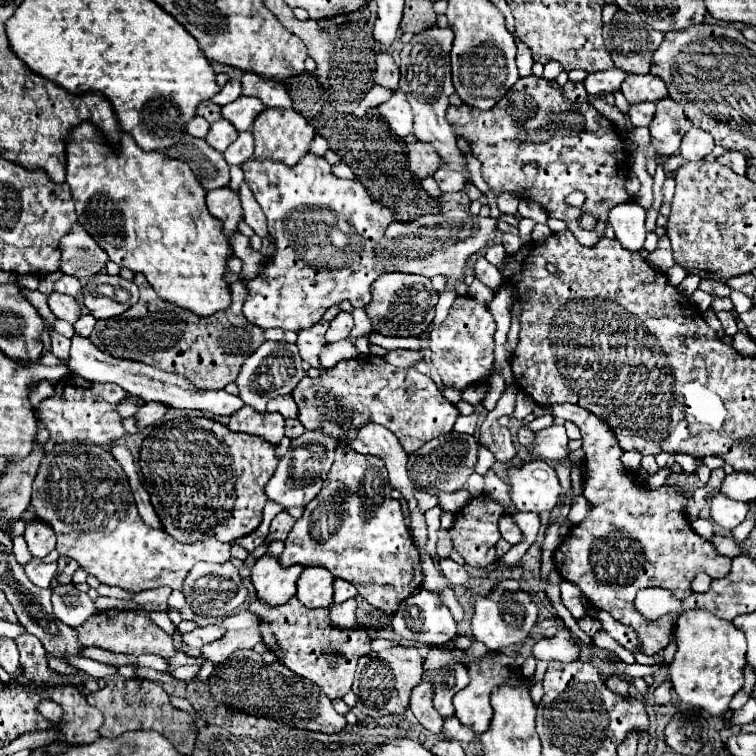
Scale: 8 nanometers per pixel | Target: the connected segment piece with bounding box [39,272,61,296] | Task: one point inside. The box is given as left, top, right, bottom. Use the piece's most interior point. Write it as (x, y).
(46, 286)

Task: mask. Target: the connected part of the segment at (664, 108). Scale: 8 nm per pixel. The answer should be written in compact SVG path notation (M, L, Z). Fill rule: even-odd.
M671 98L657 102L657 112L653 118L651 146L659 156L673 156L679 152L679 144L687 130L691 128L689 118L683 114L683 108L677 106Z

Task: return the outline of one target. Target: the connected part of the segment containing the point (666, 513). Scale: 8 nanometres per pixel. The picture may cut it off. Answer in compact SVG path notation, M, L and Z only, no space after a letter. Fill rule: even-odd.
M555 404L551 406L551 410L554 417L571 420L581 430L583 452L585 452L583 496L591 504L589 516L581 524L569 528L567 536L555 550L553 560L563 580L577 584L583 590L585 598L591 602L591 606L609 612L617 622L627 622L629 626L645 626L645 624L633 624L633 598L637 590L649 586L661 586L671 590L679 600L683 600L689 596L689 584L695 578L695 574L707 572L711 578L725 578L729 574L731 558L721 556L709 540L703 540L691 528L691 522L687 518L687 496L677 484L661 486L655 490L647 488L635 470L627 470L623 466L621 462L623 448L619 446L615 434L603 420L599 420L589 410L576 404Z

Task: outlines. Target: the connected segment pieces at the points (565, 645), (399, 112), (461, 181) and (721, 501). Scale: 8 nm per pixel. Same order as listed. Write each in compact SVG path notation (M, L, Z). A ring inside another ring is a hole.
M561 628L553 638L543 638L533 646L533 656L537 660L559 660L575 662L579 658L579 646L571 638L567 628Z
M397 90L387 102L379 104L375 108L375 114L389 124L391 132L397 134L399 138L405 138L409 134L413 134L413 114L411 114L411 106L407 102L407 96Z
M441 168L435 176L435 182L439 184L439 188L443 192L461 192L467 184L465 174L457 172L457 170L449 170L449 168Z
M719 492L711 502L711 520L715 524L719 524L721 528L733 530L737 524L741 524L745 520L747 510L749 510L749 506L745 502L731 500L729 496Z

